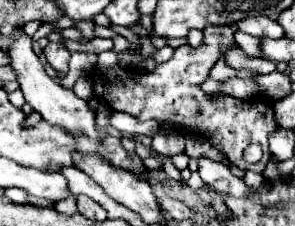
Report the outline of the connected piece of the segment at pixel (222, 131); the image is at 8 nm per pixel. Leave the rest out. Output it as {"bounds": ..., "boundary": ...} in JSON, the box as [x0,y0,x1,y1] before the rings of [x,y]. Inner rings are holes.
{"bounds":[92,25,278,173],"boundary":[[[208,25],[206,29],[214,29],[214,33],[206,31],[204,41],[200,47],[178,47],[170,61],[156,65],[152,71],[132,71],[132,69],[102,69],[92,73],[92,87],[94,97],[102,103],[106,103],[114,111],[124,111],[140,121],[158,119],[162,125],[176,125],[176,129],[188,129],[194,133],[200,133],[208,137],[218,149],[232,161],[232,165],[246,169],[246,171],[258,171],[262,173],[268,159],[268,135],[278,129],[274,121],[274,109],[268,101],[244,101],[234,99],[230,95],[214,97],[210,93],[204,93],[200,85],[208,79],[210,69],[216,65],[220,57],[226,55],[228,49],[236,47],[234,41],[234,27],[228,25]],[[258,143],[262,147],[262,159],[256,165],[250,165],[244,161],[244,151],[248,145]]]}

